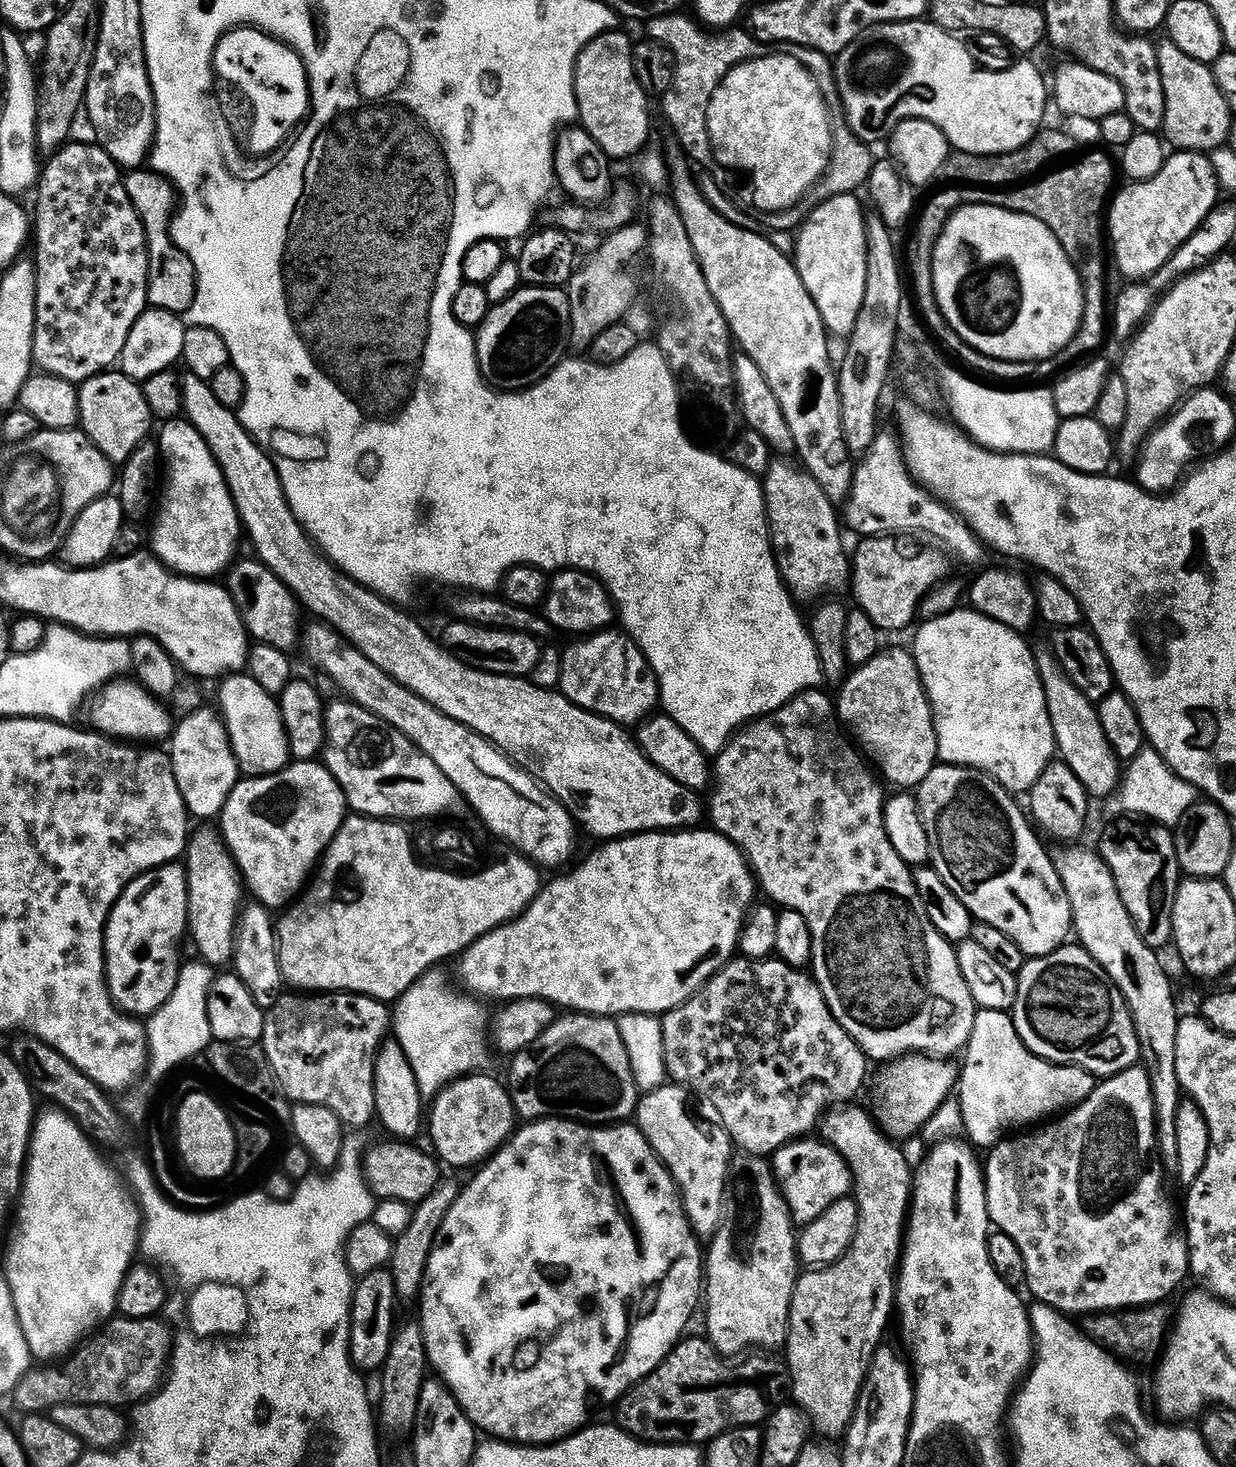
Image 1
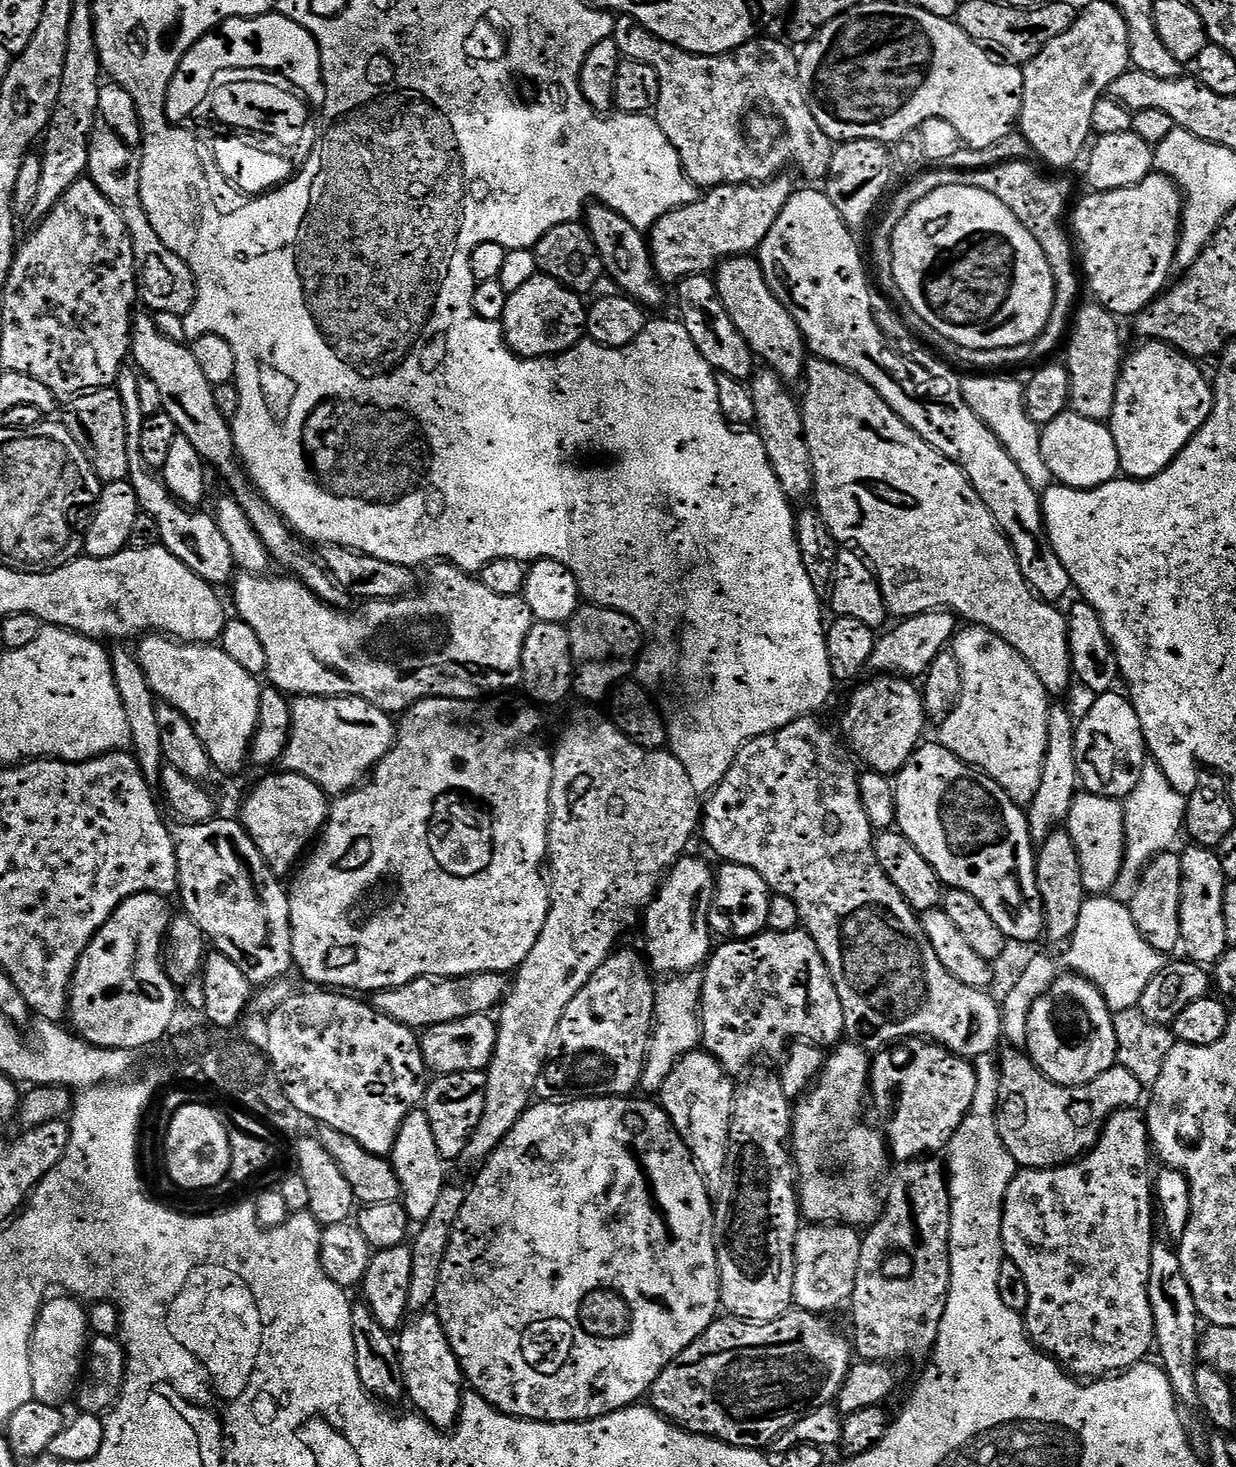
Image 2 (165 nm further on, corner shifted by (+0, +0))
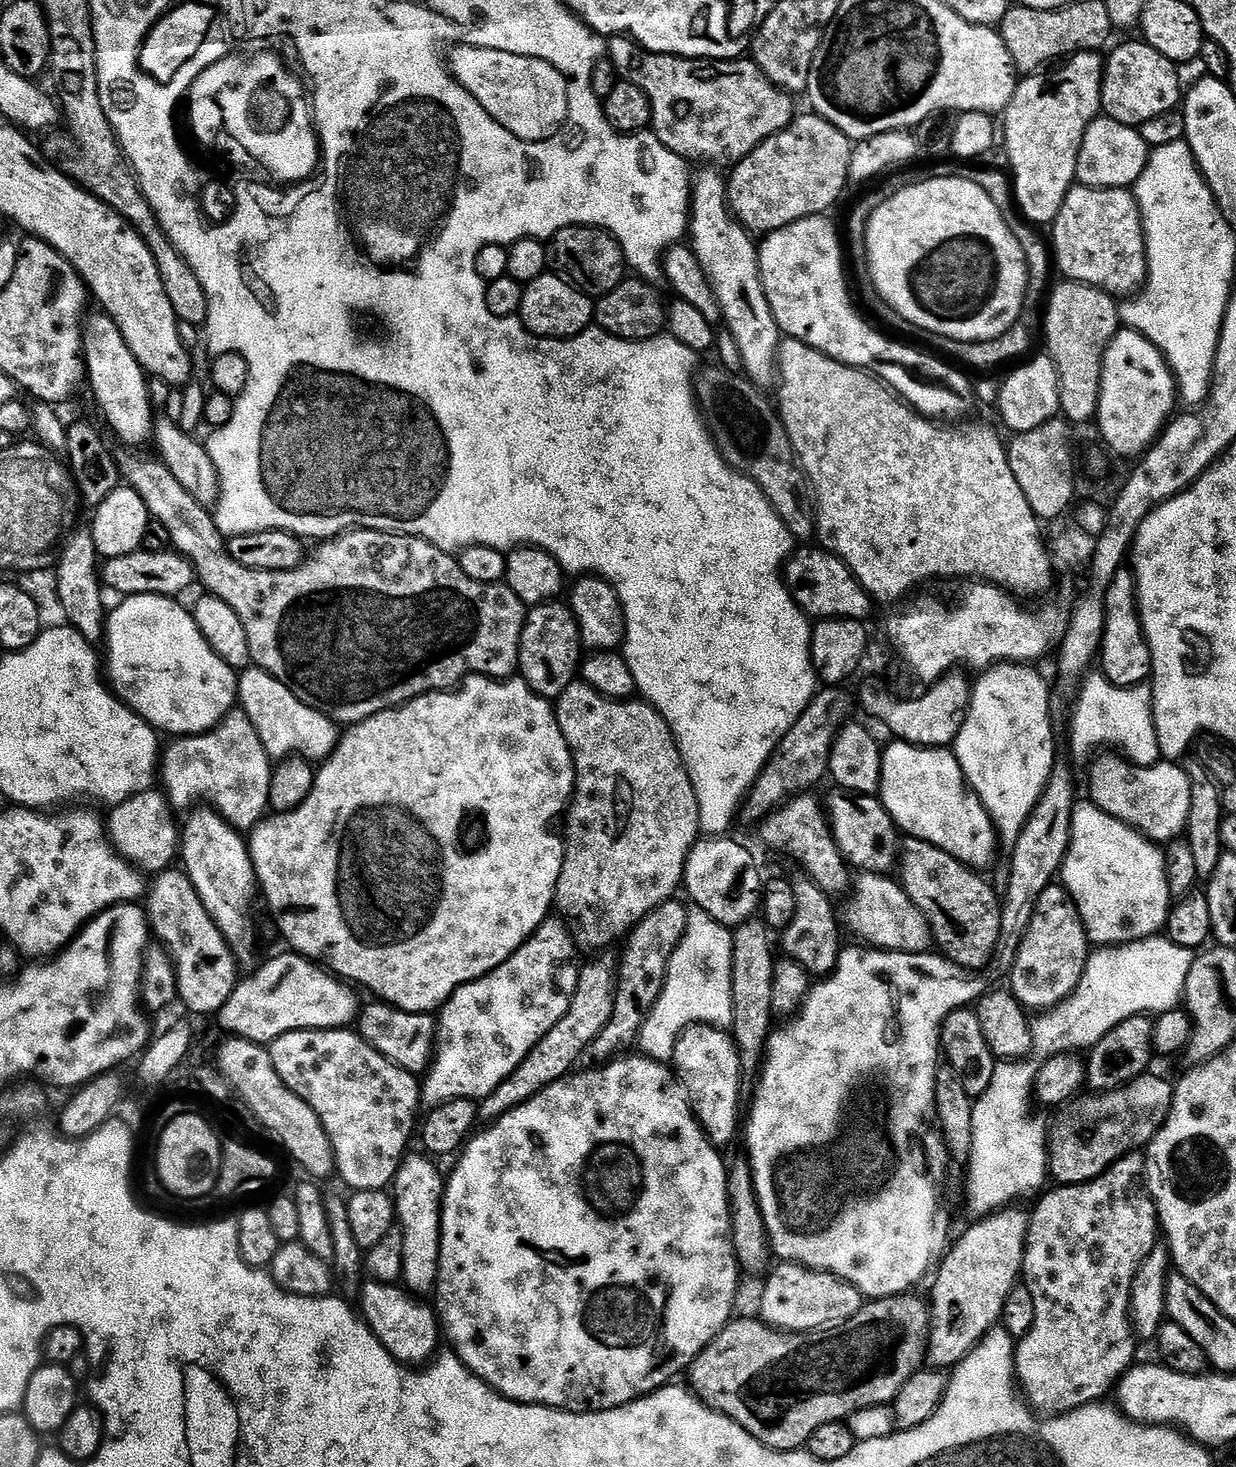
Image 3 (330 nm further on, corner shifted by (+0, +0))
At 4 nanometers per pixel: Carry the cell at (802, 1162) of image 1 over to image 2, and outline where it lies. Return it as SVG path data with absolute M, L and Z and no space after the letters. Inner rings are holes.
M909 1038L903 1042L897 1043L895 1046L889 1047L887 1050L880 1050L877 1056L870 1064L868 1073L868 1082L870 1085L870 1104L876 1107L876 1116L880 1119L879 1127L882 1129L882 1135L886 1141L887 1151L890 1153L893 1161L903 1162L905 1160L919 1160L927 1157L929 1154L940 1154L947 1149L949 1142L954 1138L954 1134L958 1130L958 1126L962 1126L962 1122L966 1118L966 1114L970 1110L970 1102L974 1100L974 1086L976 1085L976 1069L971 1059L963 1056L956 1056L950 1050L946 1050L940 1044L933 1044L931 1040L923 1038Z

